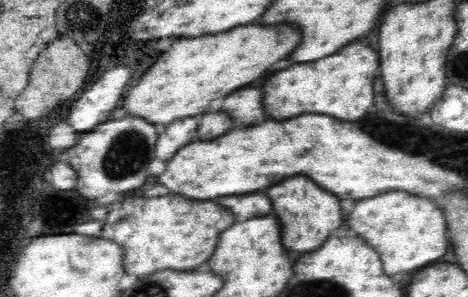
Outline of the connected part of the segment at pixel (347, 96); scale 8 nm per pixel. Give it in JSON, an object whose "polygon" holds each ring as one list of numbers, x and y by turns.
{"polygon":[[363,38,344,45,340,54,332,54,318,62,292,64,286,70,276,72,264,82,264,108,268,116,286,120,300,114,326,114,340,120,356,122,374,104,374,80,378,76,380,58,376,50]]}

